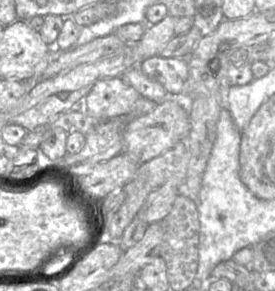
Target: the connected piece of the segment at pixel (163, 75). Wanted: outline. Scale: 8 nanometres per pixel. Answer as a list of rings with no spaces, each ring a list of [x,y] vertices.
[[[149,57],[138,64],[141,71],[150,79],[159,82],[170,95],[182,92],[189,74],[187,58]]]

